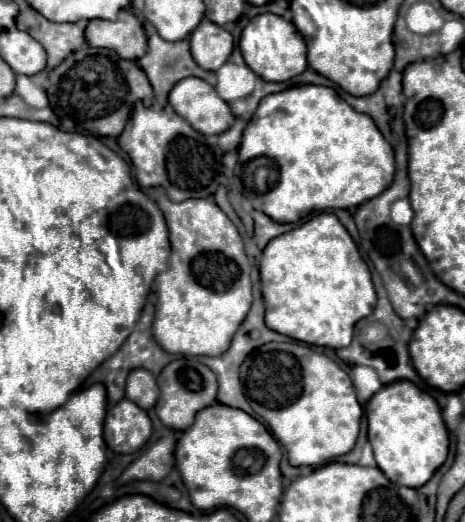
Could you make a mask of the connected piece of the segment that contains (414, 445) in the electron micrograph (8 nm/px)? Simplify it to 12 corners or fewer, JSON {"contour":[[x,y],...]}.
{"contour":[[395,381],[367,405],[377,465],[425,485],[449,455],[437,401]]}

